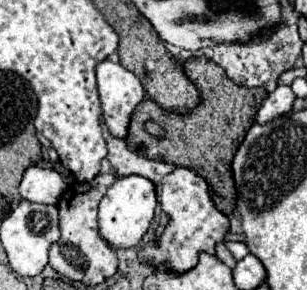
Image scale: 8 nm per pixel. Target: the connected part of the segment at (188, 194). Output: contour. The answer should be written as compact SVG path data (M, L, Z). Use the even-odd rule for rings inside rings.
M175 168L161 180L159 204L161 210L169 216L169 224L157 240L147 242L143 248L137 250L141 264L147 264L151 268L165 264L167 270L175 274L189 272L197 266L199 252L215 254L217 244L223 242L229 232L229 218L217 210L207 182L191 168Z

